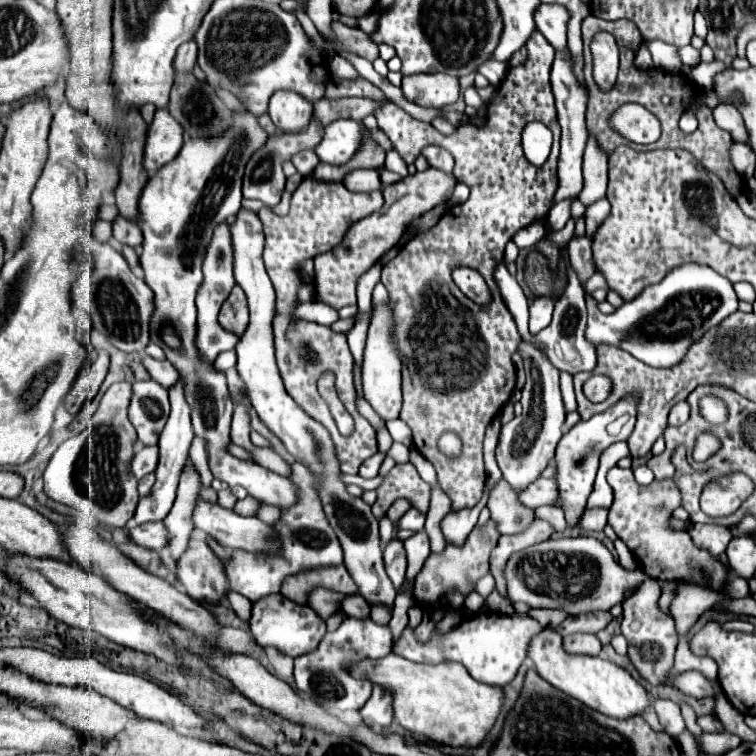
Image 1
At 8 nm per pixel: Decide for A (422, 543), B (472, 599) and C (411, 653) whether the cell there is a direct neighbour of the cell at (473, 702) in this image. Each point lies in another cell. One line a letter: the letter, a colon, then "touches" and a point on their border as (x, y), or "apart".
A: apart
B: apart
C: touches (448, 660)

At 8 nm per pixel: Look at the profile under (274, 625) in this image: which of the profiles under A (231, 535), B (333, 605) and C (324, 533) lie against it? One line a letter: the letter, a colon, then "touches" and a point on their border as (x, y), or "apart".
A: apart
B: touches (317, 611)
C: touches (266, 596)

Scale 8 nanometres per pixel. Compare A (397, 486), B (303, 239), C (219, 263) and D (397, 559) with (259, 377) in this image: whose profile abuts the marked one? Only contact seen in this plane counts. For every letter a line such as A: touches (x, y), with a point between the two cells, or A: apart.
A: touches (373, 514)
B: touches (274, 295)
C: touches (232, 258)
D: touches (385, 571)

